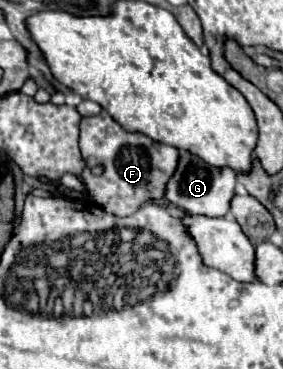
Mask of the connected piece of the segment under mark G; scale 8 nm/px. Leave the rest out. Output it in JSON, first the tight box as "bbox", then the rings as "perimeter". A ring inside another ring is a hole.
{"bbox":[165,150,235,216],"perimeter":[[[179,150],[179,164],[175,174],[165,186],[165,198],[179,206],[189,214],[203,214],[203,216],[225,216],[229,212],[229,202],[235,190],[235,172],[231,168],[217,168],[203,162],[199,156]]]}

